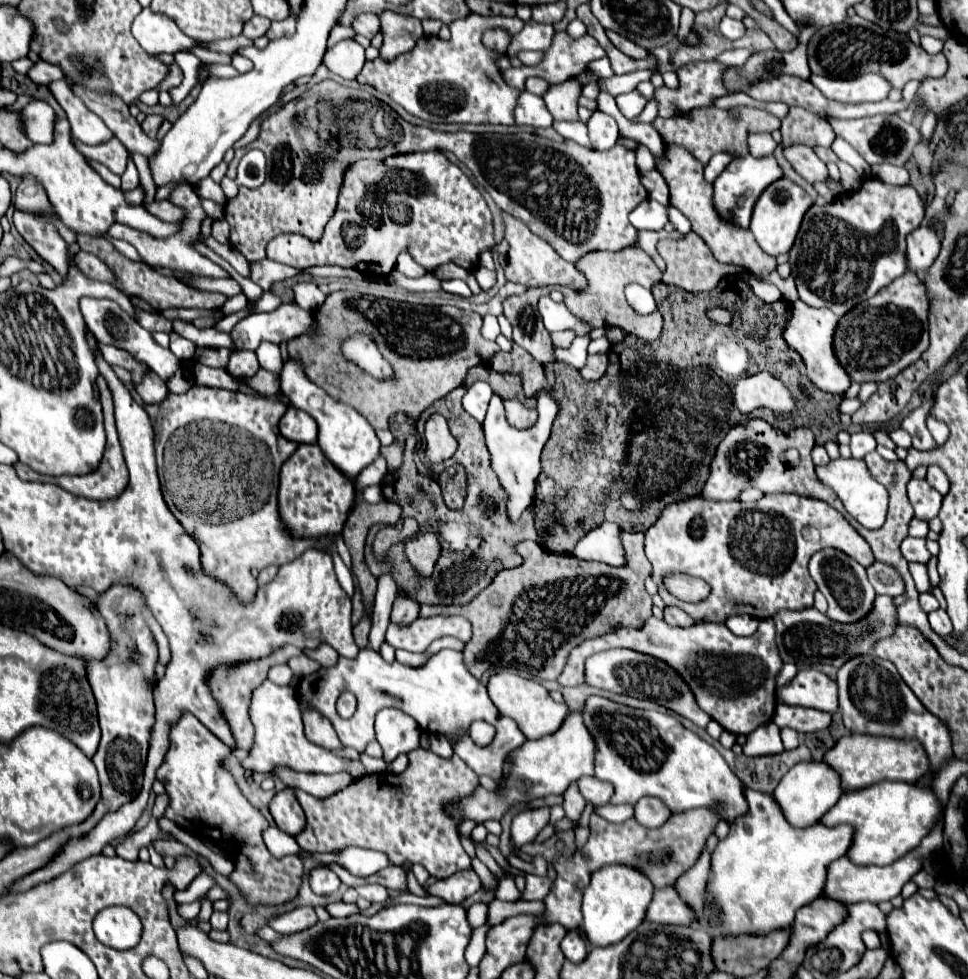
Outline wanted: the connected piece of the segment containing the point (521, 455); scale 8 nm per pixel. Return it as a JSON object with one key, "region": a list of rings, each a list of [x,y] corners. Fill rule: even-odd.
{"region":[[[541,392],[537,396],[537,406],[539,409],[536,425],[528,427],[528,429],[516,429],[506,421],[502,398],[494,394],[492,401],[490,401],[490,407],[488,407],[488,413],[486,413],[486,419],[482,423],[484,433],[486,433],[486,445],[488,445],[490,455],[492,455],[492,469],[508,493],[506,511],[508,511],[510,519],[518,519],[522,515],[522,511],[534,503],[536,479],[542,471],[540,453],[550,437],[552,423],[560,411],[560,403],[548,392]]]}

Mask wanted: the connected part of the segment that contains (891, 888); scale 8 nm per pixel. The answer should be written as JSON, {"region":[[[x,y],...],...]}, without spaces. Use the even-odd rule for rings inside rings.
{"region":[[[942,825],[934,827],[934,831],[922,839],[922,843],[910,851],[908,855],[904,855],[902,859],[878,867],[878,865],[856,865],[852,863],[846,855],[836,859],[830,867],[828,867],[828,879],[826,879],[826,889],[824,895],[832,897],[836,901],[842,901],[846,905],[850,903],[860,903],[860,901],[870,901],[870,903],[882,903],[882,901],[890,901],[892,897],[900,895],[902,887],[922,869],[922,859],[924,857],[938,857],[942,855]]]}

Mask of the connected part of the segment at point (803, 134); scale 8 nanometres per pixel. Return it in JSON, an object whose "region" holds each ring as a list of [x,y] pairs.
{"region":[[[790,107],[788,115],[782,119],[782,143],[776,147],[774,156],[778,159],[780,167],[787,174],[787,164],[789,162],[784,159],[782,149],[788,145],[808,145],[808,147],[830,147],[834,141],[834,131],[830,131],[832,127],[826,125],[826,121],[818,119],[816,115],[808,113],[806,109],[798,109],[798,107]]]}

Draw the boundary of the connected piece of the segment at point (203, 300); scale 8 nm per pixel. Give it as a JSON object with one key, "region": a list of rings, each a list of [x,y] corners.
{"region":[[[78,235],[76,243],[80,245],[82,251],[88,251],[92,255],[96,255],[98,259],[102,259],[114,273],[118,289],[124,295],[136,295],[140,299],[144,299],[146,303],[152,305],[154,311],[166,311],[166,309],[204,309],[204,311],[212,311],[212,309],[220,309],[226,303],[226,295],[222,293],[202,293],[196,289],[188,289],[188,285],[180,283],[174,277],[164,277],[156,271],[152,271],[148,265],[144,263],[136,263],[130,261],[128,257],[124,257],[122,253],[116,251],[116,247],[106,239],[106,237],[90,237],[90,235]]]}

